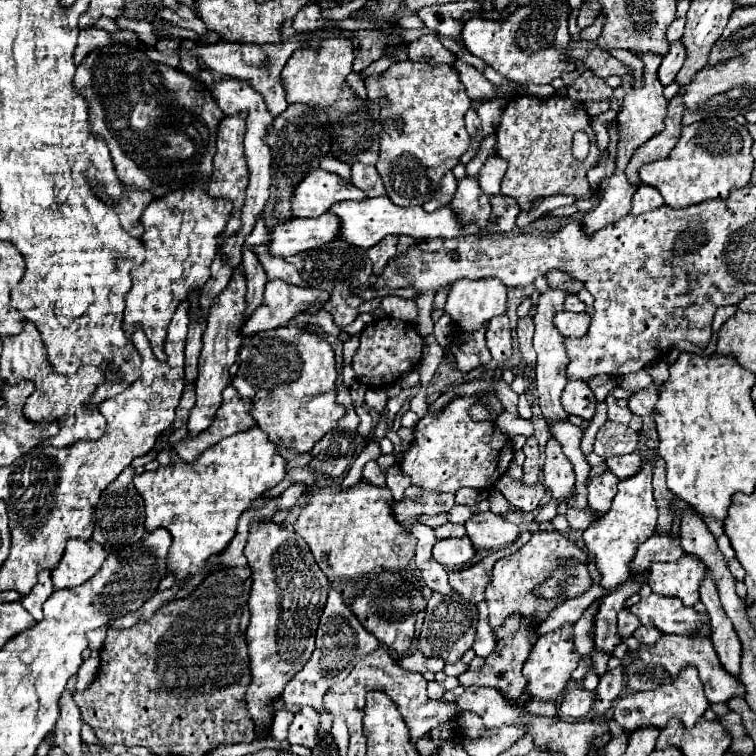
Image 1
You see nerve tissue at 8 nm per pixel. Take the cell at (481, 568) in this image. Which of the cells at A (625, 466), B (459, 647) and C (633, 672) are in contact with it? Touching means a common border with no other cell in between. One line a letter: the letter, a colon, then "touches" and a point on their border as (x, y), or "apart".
A: apart
B: touches (464, 598)
C: apart

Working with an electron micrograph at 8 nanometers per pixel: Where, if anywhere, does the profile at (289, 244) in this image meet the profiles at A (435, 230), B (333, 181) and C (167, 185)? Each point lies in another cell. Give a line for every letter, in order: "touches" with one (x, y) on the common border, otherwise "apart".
A: touches (337, 222)
B: touches (310, 217)
C: apart

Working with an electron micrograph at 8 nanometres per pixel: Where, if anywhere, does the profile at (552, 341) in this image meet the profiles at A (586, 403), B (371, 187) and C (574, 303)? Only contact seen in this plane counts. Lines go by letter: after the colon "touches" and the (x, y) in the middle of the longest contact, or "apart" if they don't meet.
A: touches (560, 399)
B: apart
C: touches (564, 301)

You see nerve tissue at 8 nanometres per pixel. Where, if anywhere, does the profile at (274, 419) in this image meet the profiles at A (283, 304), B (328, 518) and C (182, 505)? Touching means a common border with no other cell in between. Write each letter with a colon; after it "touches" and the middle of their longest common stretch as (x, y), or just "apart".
A: touches (266, 330)
B: apart
C: touches (267, 435)

